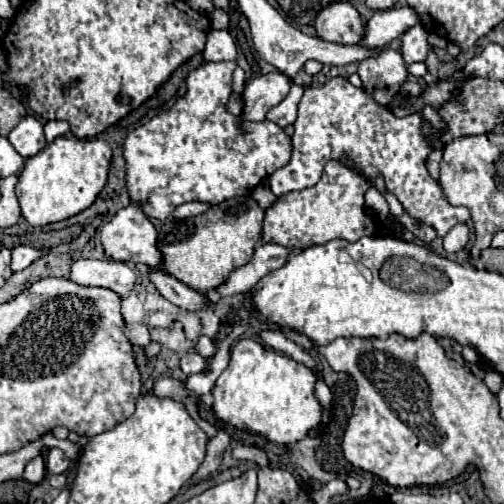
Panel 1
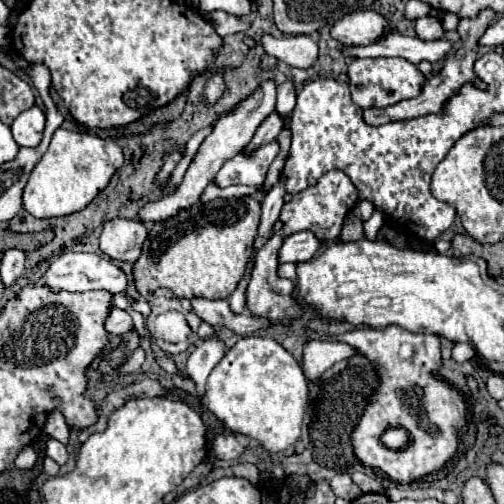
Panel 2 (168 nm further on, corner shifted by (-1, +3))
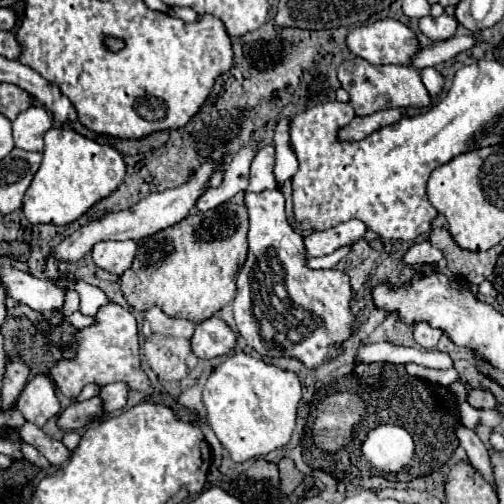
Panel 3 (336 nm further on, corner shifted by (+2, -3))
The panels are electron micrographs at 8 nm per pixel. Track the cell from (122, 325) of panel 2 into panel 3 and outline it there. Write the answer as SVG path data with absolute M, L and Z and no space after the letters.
M74 311L74 313L68 315L64 321L70 323L70 325L74 325L74 327L78 327L78 329L82 329L82 327L92 325L92 323L94 323L94 317L86 317L86 315L82 315L80 311Z

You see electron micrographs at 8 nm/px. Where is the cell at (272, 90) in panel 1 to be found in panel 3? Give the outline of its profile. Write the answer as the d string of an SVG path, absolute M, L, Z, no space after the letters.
M204 161L202 167L192 175L192 179L178 187L178 189L172 189L172 191L160 191L160 193L152 193L148 197L144 197L142 201L138 201L134 207L130 209L124 209L124 211L118 211L118 213L108 213L106 217L98 219L98 221L92 221L84 227L80 227L78 231L74 231L70 237L66 237L62 243L58 243L54 249L52 249L52 255L54 259L58 261L70 261L70 263L76 263L80 261L98 241L108 241L108 239L114 239L114 241L126 241L126 239L132 239L132 241L138 241L138 239L144 239L144 237L150 237L174 223L180 223L188 213L190 209L196 205L196 199L204 193L206 189L206 183L212 175L216 165L212 165L210 161Z

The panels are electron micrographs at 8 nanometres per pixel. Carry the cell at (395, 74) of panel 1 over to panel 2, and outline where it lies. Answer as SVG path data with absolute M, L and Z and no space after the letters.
M401 57L393 59L353 59L349 65L349 85L351 85L351 97L361 109L369 107L389 107L401 99L411 99L417 97L421 91L425 77L413 65L411 61L405 61Z

